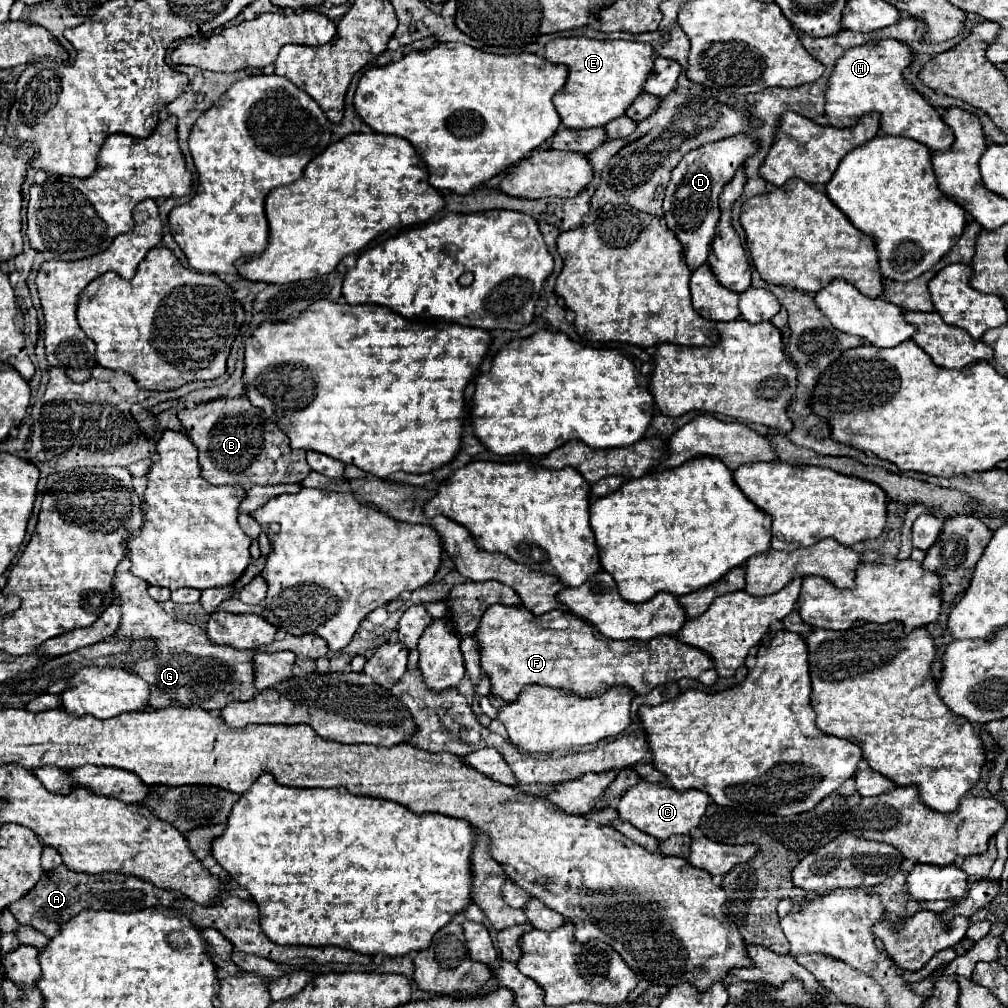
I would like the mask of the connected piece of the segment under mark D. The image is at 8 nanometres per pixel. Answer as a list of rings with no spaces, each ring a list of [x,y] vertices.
[[[733,136],[719,142],[705,144],[697,150],[691,150],[673,170],[671,182],[665,190],[663,210],[667,228],[679,238],[685,250],[685,262],[689,270],[697,270],[701,264],[707,262],[709,246],[715,236],[715,226],[719,222],[719,204],[717,198],[723,186],[735,176],[737,168],[745,162],[747,156],[755,154],[755,140],[747,136]]]

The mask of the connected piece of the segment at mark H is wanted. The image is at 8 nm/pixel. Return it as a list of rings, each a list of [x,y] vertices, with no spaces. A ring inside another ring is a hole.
[[[881,40],[881,42],[873,42],[873,44],[863,44],[857,48],[849,48],[835,64],[827,90],[825,90],[825,116],[829,118],[829,126],[833,128],[847,128],[853,126],[861,116],[869,114],[869,112],[879,112],[881,120],[881,130],[889,136],[903,136],[903,138],[911,138],[915,142],[925,144],[929,150],[947,150],[953,144],[953,136],[951,130],[947,128],[947,124],[943,122],[943,118],[935,112],[933,106],[927,104],[927,100],[917,94],[903,78],[903,68],[911,64],[911,48],[907,48],[907,44],[897,42],[897,40]]]

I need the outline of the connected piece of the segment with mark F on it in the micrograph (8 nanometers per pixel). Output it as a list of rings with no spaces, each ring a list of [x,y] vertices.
[[[505,604],[487,608],[475,632],[481,656],[479,664],[491,680],[491,694],[505,702],[515,702],[523,686],[529,684],[563,688],[581,698],[595,698],[617,684],[625,684],[643,696],[659,684],[681,678],[693,678],[705,686],[717,680],[713,660],[703,650],[691,648],[673,636],[657,636],[647,642],[605,640],[601,636],[593,624],[587,624],[571,612],[553,610],[543,616],[533,616],[523,606]]]

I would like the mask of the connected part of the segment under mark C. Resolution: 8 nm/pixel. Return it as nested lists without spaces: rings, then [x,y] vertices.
[[[641,780],[619,798],[617,812],[623,820],[631,822],[641,832],[651,834],[657,840],[667,840],[669,836],[675,836],[675,834],[689,834],[691,828],[695,828],[699,824],[709,802],[711,802],[711,798],[701,790],[677,792],[669,786]]]

